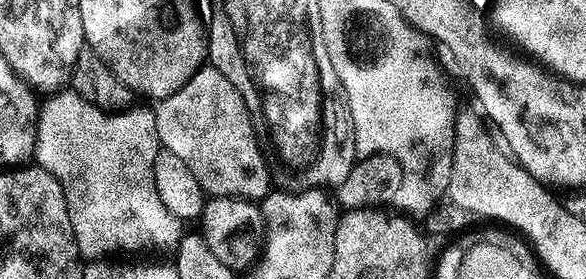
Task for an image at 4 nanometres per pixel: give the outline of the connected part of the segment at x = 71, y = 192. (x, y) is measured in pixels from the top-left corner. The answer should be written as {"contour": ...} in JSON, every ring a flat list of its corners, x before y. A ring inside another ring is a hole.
{"contour":[[71,88,61,89,59,92,53,93,51,96,45,97,42,105,38,110,36,119,36,153,34,155,35,165,41,166,46,172,50,172,50,176,54,176,54,180,58,180,62,184,62,192,66,196,66,204,68,205,68,215,70,216,70,224,74,228,74,240,78,244,78,252,81,259,84,260,104,260,115,250,168,250,175,251,176,246,186,233,185,223,178,217,174,216,174,212,170,212,170,208,166,208,166,204,162,204,162,199,158,197,158,188,154,188,154,156,158,156,158,152,162,149,160,137,156,131,156,111,155,109,137,105,135,108,129,108,119,112,109,112,98,108,94,104,90,104,90,100,82,100,82,96,78,96]]}

